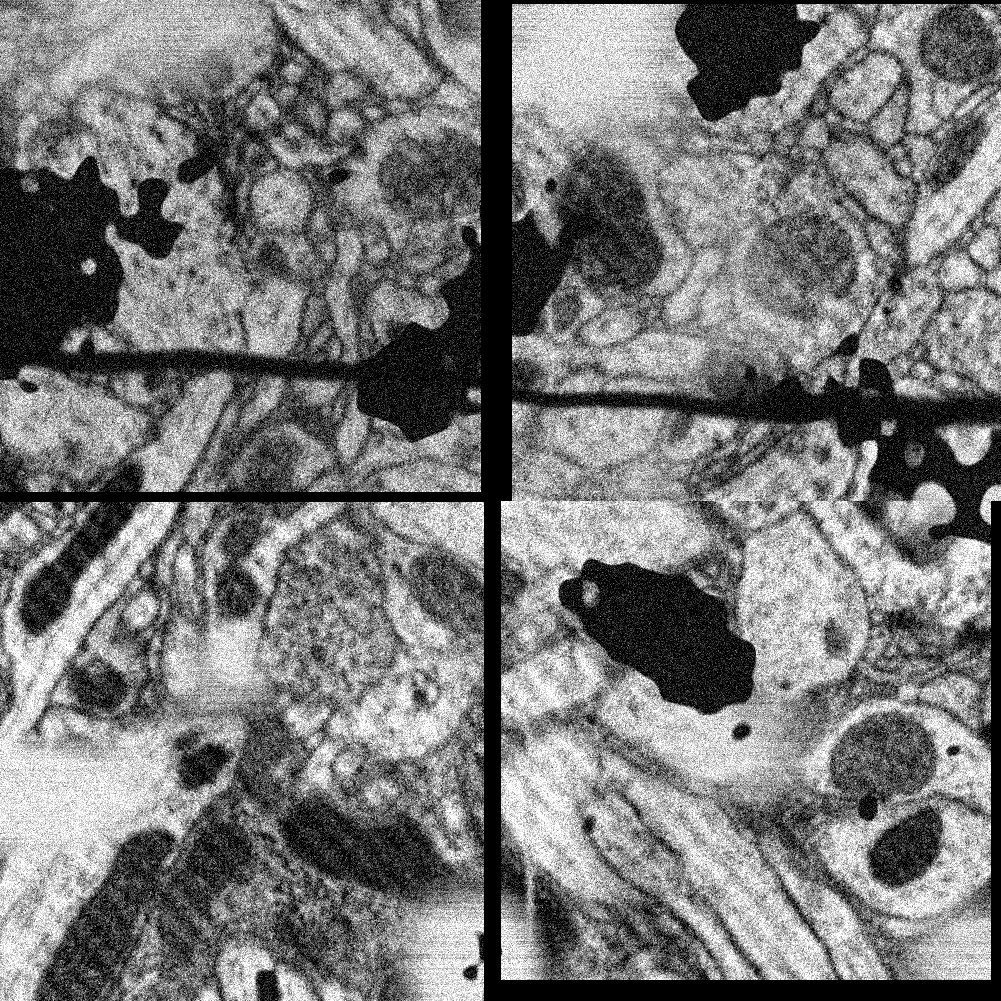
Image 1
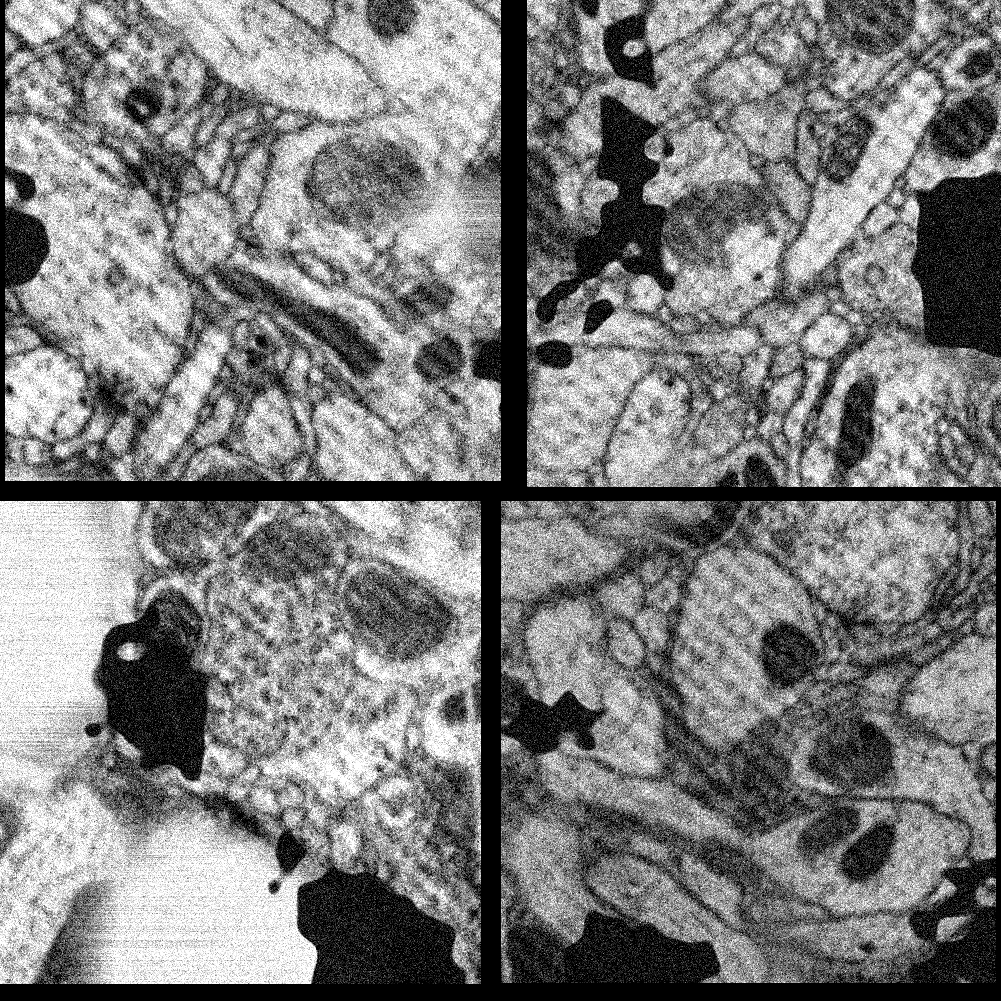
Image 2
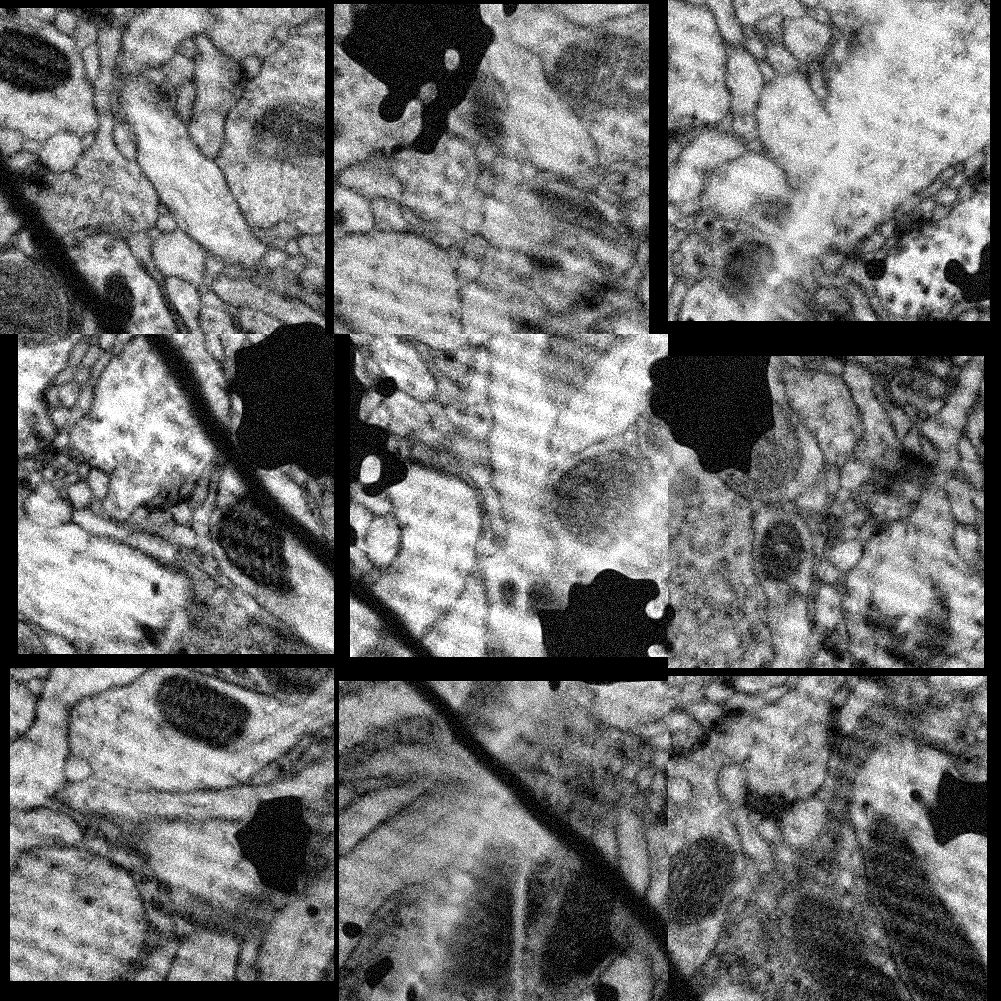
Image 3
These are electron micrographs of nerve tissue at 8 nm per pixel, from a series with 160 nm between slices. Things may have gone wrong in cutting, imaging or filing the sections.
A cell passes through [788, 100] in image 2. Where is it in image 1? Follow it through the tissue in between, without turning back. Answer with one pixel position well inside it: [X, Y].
[855, 163]

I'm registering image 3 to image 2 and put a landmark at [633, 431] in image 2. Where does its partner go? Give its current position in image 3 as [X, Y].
[357, 333]

